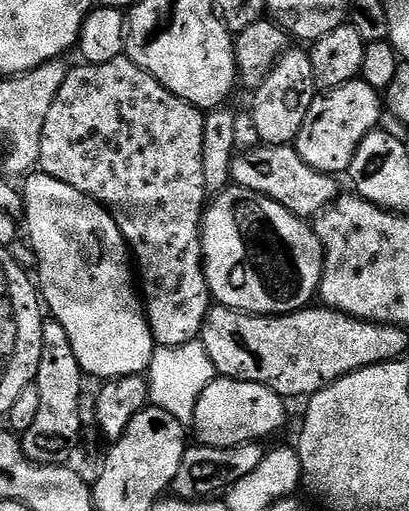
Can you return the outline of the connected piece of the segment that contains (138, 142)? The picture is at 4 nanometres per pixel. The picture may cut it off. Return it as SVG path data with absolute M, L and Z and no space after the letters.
M127 56L107 64L77 64L70 69L55 96L43 126L40 173L71 184L75 192L94 198L109 211L131 251L145 319L158 347L194 341L211 309L209 285L201 256L201 220L207 205L203 184L203 124L205 114L179 100L155 76L143 72Z

